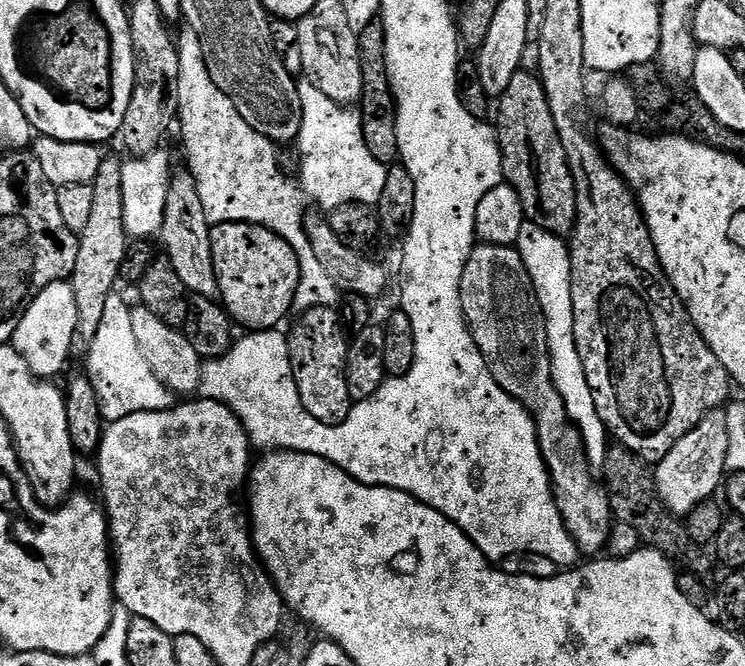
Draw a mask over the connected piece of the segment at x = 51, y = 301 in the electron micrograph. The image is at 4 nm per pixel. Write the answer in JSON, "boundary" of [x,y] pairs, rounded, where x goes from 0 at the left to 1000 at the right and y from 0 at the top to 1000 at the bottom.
{"boundary":[[[82,423],[62,429],[51,447],[35,465],[24,495],[13,512],[16,521],[35,538],[40,556],[55,568],[75,568],[86,553],[86,545],[97,535],[99,489],[105,483],[105,459],[99,459],[99,435],[95,425]]]}

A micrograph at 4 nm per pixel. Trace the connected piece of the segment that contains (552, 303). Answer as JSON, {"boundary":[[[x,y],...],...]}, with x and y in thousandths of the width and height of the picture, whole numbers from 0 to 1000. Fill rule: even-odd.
{"boundary":[[[705,333],[701,351],[695,351],[691,374],[698,380],[702,398],[717,423],[717,435],[725,449],[725,462],[736,485],[741,524],[741,571],[752,584],[752,596],[762,617],[762,628],[780,646],[811,643],[808,628],[797,610],[797,592],[792,592],[792,574],[787,574],[787,556],[781,556],[781,538],[776,538],[776,520],[770,514],[770,453],[765,453],[765,381],[756,359],[734,348],[728,339]]]}

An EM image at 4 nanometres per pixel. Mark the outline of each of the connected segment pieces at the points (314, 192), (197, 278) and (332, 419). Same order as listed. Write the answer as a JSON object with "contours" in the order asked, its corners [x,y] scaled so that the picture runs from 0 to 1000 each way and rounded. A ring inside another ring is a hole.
{"contours":[[[[415,125],[403,132],[403,149],[408,153],[408,188],[403,191],[400,218],[408,233],[409,291],[420,294],[436,315],[464,303],[506,306],[518,281],[521,252],[491,225],[482,167],[451,156]]],[[[251,255],[238,257],[228,273],[220,311],[220,336],[213,353],[220,354],[223,387],[234,399],[239,417],[244,417],[258,444],[289,446],[295,437],[287,405],[285,386],[285,342],[271,315],[271,297],[266,297],[266,279],[258,260]]],[[[450,461],[443,462],[417,462],[415,468],[401,470],[397,488],[392,498],[385,500],[387,524],[389,526],[389,544],[392,545],[392,560],[395,574],[400,580],[400,592],[405,598],[405,610],[427,634],[434,637],[456,637],[470,622],[475,602],[470,598],[470,586],[464,580],[464,538],[467,536],[468,506],[464,500],[463,488],[459,485],[456,470]]]]}

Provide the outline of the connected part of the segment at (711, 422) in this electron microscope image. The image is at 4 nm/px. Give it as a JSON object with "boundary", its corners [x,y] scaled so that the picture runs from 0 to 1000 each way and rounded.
{"boundary":[[[962,616],[948,622],[948,628],[942,628],[942,634],[937,634],[937,640],[932,640],[932,646],[926,646],[926,652],[913,659],[897,677],[894,688],[879,698],[881,734],[886,739],[889,754],[907,775],[922,776],[932,760],[957,749],[968,737],[974,721],[972,703],[979,701],[979,662],[976,622],[972,616]]]}

